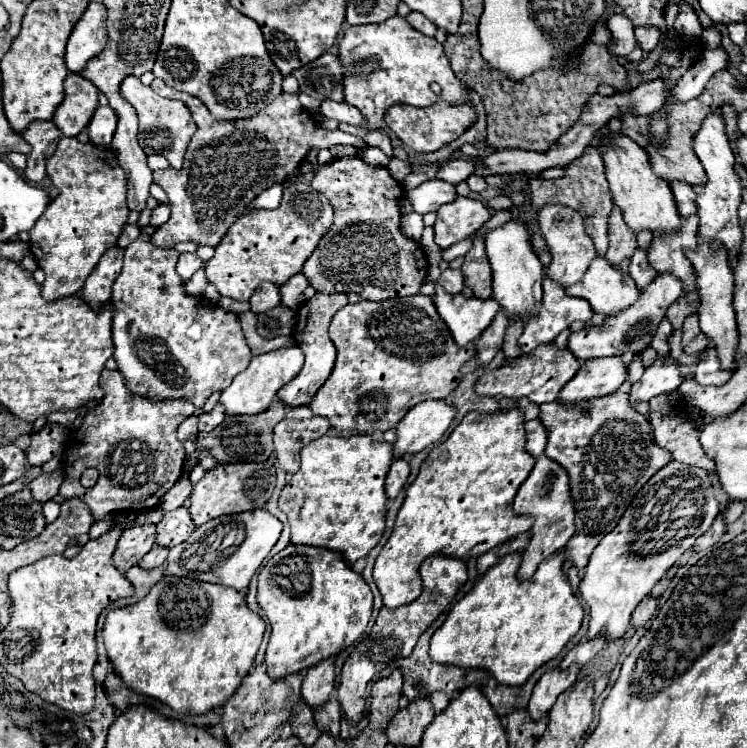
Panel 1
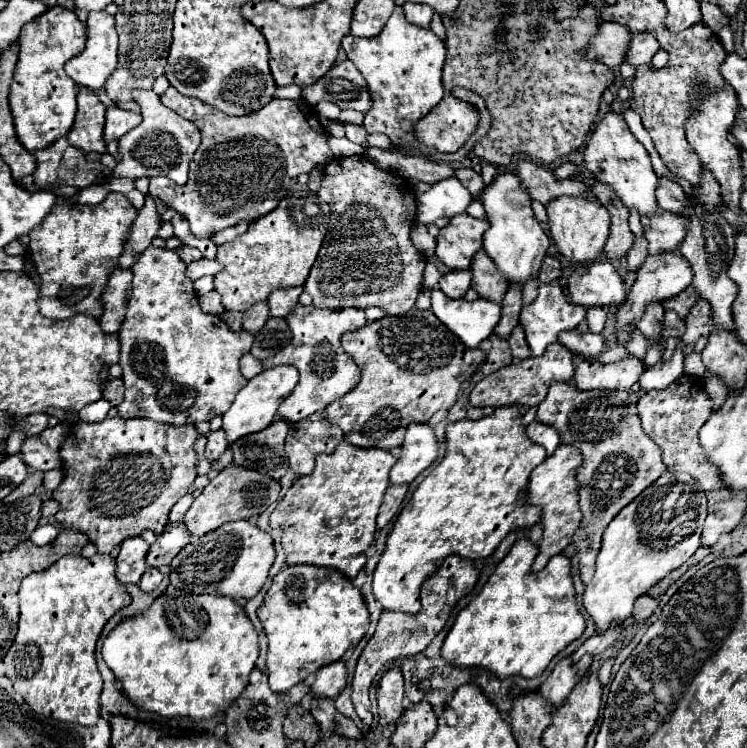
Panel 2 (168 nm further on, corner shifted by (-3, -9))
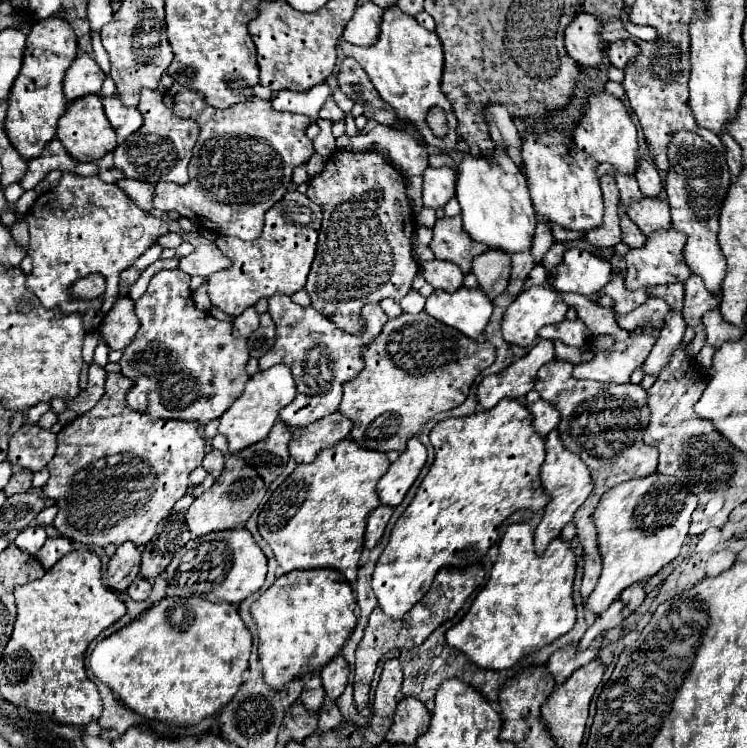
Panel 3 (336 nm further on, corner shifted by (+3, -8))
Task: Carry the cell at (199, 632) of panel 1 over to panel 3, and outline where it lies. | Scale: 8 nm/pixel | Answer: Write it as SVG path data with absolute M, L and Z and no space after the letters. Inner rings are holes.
M163 598L129 626L101 640L89 658L89 666L93 674L105 682L133 712L149 720L191 726L231 702L243 682L243 672L249 666L249 652L251 632L243 624L237 606L227 602L213 604L203 598Z

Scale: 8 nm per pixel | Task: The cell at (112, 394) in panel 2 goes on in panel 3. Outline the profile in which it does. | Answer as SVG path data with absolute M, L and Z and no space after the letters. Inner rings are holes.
M109 374L109 376L107 376L107 384L105 384L105 394L103 394L103 398L101 398L89 412L77 416L71 424L63 426L63 430L57 434L57 450L55 450L53 460L47 464L51 476L49 476L47 484L43 486L43 494L45 494L47 498L53 498L53 500L57 502L57 506L59 506L59 514L57 514L57 518L55 518L55 528L61 532L61 536L71 538L71 540L77 542L77 544L85 544L85 546L103 546L103 548L105 548L107 544L121 546L123 542L133 542L133 544L137 544L137 546L147 544L147 542L151 540L151 536L153 536L155 526L159 524L159 520L161 520L163 516L167 516L167 514L173 510L175 502L187 494L187 488L189 488L187 478L189 478L189 474L191 474L197 466L201 466L201 462L203 462L203 456L205 456L205 440L203 440L201 434L197 432L199 424L195 424L195 422L183 422L183 420L157 420L157 422L149 422L147 418L143 418L143 414L139 414L139 412L135 412L135 410L131 410L131 408L127 406L125 394L127 394L129 388L131 388L131 380L127 380L123 374Z

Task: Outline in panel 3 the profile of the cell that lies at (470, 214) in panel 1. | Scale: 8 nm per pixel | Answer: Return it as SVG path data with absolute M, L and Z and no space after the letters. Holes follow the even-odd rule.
M461 216L441 218L433 226L433 240L429 244L437 260L455 262L463 274L471 270L475 256L487 252L487 244L479 244L467 236L461 226Z

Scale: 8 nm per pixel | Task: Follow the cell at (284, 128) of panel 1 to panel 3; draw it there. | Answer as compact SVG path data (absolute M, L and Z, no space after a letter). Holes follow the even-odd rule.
M181 84L169 88L163 100L177 116L195 120L201 134L189 162L191 182L187 186L171 182L155 184L155 208L161 212L175 210L219 236L237 236L241 240L259 238L265 212L289 190L293 168L307 164L315 152L313 142L305 136L311 118L277 112L267 100L257 96L227 110L217 110L199 92Z

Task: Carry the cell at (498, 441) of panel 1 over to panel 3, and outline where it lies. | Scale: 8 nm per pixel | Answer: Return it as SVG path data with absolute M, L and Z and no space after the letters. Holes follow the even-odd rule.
M501 400L491 410L473 412L463 418L447 418L433 426L431 444L435 448L435 462L423 478L413 502L397 520L391 540L373 572L373 592L387 616L403 618L429 592L439 568L469 568L477 564L499 540L499 526L509 514L523 508L541 510L549 502L549 494L545 494L539 480L539 468L545 460L543 438L535 432L531 422L533 416L527 406L517 400Z

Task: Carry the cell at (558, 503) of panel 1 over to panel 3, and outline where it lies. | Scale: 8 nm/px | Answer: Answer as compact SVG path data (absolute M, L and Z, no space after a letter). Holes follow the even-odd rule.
M551 430L545 436L545 462L541 466L541 482L543 482L545 492L551 496L551 502L545 506L543 520L539 522L539 526L535 530L535 552L537 554L543 554L545 548L549 546L549 542L561 534L563 526L567 522L571 522L577 508L587 500L587 496L593 490L589 466L577 454L573 454L571 450L565 448L557 430Z

